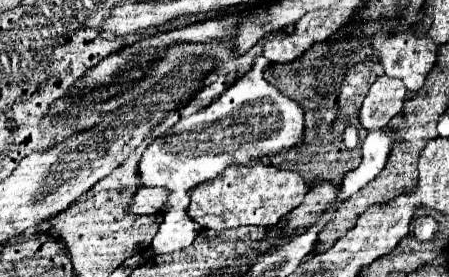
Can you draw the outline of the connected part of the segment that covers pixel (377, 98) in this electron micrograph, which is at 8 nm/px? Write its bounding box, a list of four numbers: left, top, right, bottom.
[360,75,406,129]

